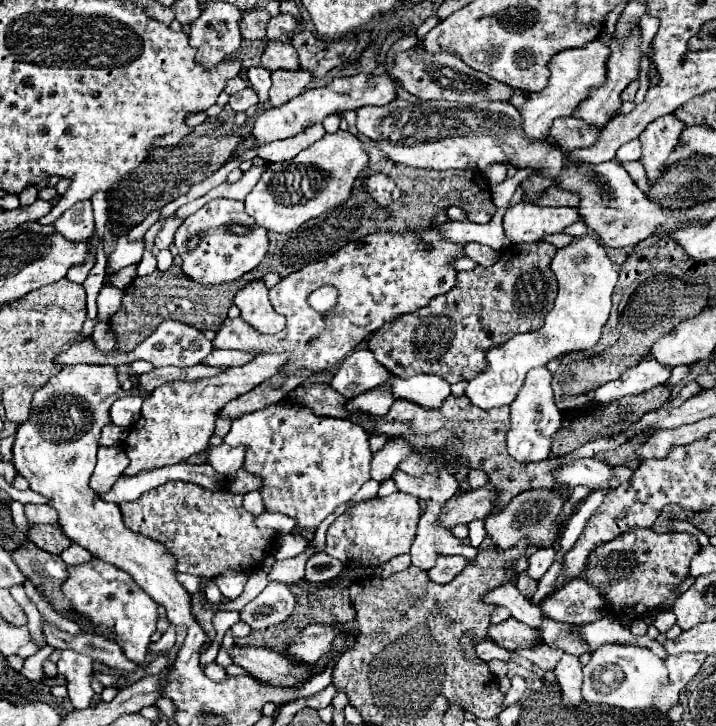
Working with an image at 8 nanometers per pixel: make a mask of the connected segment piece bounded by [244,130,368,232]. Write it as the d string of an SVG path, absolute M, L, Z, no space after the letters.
M348 130L326 134L322 140L302 150L294 160L270 164L244 200L246 212L256 220L256 224L270 232L292 232L304 222L348 200L352 184L366 164L368 154L354 134Z

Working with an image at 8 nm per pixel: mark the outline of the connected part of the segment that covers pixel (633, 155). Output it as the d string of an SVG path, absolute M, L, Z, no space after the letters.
M632 140L628 144L624 144L618 152L616 152L616 160L618 162L626 162L626 160L638 160L640 158L640 142Z

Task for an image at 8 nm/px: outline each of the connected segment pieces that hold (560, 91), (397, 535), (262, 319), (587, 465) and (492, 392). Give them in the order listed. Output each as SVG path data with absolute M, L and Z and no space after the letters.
M596 38L582 48L572 48L572 50L558 52L548 62L550 80L548 80L546 88L542 88L536 94L530 94L526 98L526 102L518 108L520 114L522 114L522 128L528 136L528 140L546 140L548 132L550 132L550 126L556 118L570 116L574 112L576 104L580 104L588 96L590 88L600 86L600 84L606 82L608 52L610 52L610 48L606 44L602 44L600 38Z
M396 492L386 498L358 502L330 524L326 532L324 552L338 558L348 568L354 566L376 568L394 556L410 552L410 546L416 538L416 526L420 516L422 510L418 498L404 492Z
M260 280L242 288L236 294L234 304L240 308L240 318L258 332L280 332L286 324L284 316L274 312L270 300L266 298L266 286Z
M578 458L572 460L570 464L560 466L554 472L554 482L564 484L568 488L574 486L588 486L590 490L600 490L600 488L610 488L612 480L612 468L604 464L598 458Z
M592 236L574 238L572 244L556 252L552 260L552 272L558 278L560 290L544 326L538 332L516 334L506 344L492 348L486 354L486 368L468 382L464 394L482 410L512 404L530 368L546 366L558 356L592 348L598 342L602 326L610 316L610 296L618 282L618 268L608 258L606 248Z

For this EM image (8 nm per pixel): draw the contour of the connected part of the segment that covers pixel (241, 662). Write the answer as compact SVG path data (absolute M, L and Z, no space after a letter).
M232 646L230 658L236 666L244 668L250 676L258 678L264 684L292 688L302 686L312 678L312 670L304 664L294 664L290 658L270 650L270 648L254 648L254 646Z

